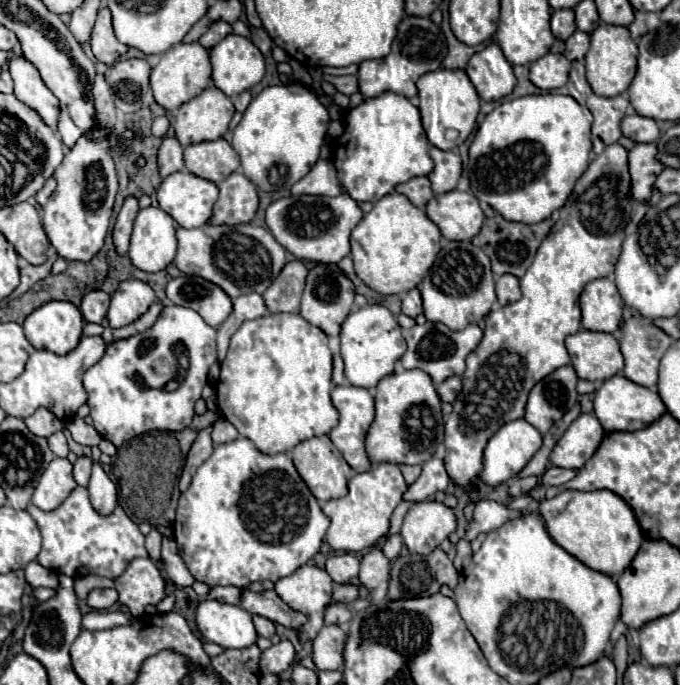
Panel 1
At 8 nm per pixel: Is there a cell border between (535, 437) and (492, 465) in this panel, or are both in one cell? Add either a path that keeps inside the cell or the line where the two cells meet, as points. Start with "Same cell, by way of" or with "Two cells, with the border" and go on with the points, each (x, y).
Same cell, by way of (515, 449)

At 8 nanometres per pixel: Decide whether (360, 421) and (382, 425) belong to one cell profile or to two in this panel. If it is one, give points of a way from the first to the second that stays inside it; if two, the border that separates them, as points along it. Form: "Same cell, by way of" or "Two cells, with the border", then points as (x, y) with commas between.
Two cells, with the border (372, 465), (371, 459), (367, 454), (365, 440), (367, 432), (369, 431), (369, 428), (371, 427), (373, 420), (375, 419), (375, 404)

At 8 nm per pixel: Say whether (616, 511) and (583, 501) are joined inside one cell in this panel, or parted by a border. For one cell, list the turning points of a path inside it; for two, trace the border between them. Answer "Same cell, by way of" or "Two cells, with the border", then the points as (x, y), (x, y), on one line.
Same cell, by way of (583, 499)

